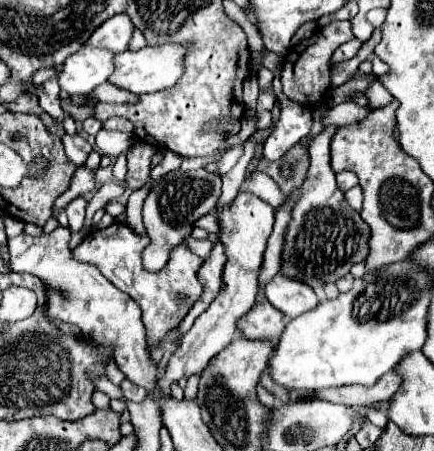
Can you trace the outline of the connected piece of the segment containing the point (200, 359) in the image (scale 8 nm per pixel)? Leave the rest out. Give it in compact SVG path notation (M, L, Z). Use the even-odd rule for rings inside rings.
M239 193L237 199L229 205L229 209L225 207L223 211L219 211L219 221L223 225L221 243L225 243L225 247L227 247L227 265L223 271L223 289L221 289L219 297L209 305L209 309L195 319L193 327L185 333L181 347L169 359L169 367L167 367L165 375L159 379L159 385L163 387L165 393L169 393L169 385L173 381L201 373L207 367L207 363L221 349L225 349L225 345L229 345L229 341L235 335L237 321L255 305L257 271L259 271L261 261L263 261L263 251L265 251L267 239L273 231L275 211L269 203L261 201L259 197L249 195L249 193Z

